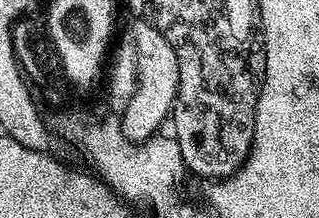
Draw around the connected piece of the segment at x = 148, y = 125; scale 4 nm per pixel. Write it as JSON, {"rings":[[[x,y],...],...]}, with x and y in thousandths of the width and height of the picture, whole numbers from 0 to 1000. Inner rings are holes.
{"rings":[[[420,83],[401,142],[426,211],[429,404],[408,463],[376,514],[376,596],[414,656],[439,656],[486,619],[502,569],[536,528],[555,440],[558,275],[533,193],[467,87]]]}

